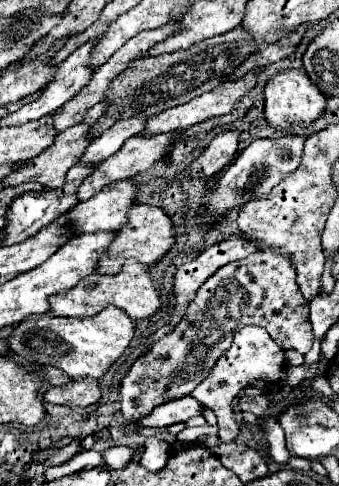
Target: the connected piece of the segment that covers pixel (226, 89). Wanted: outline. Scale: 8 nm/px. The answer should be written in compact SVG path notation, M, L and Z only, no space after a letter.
M247 72L247 74L241 76L239 80L221 82L217 88L213 88L213 90L209 90L209 92L205 92L205 94L201 94L201 96L197 96L197 98L185 102L185 104L175 106L175 108L169 108L169 110L165 110L165 112L161 112L161 114L149 118L149 120L145 122L145 130L143 130L141 134L145 134L145 136L153 136L153 134L179 132L179 130L185 130L185 128L189 128L189 126L193 126L193 124L197 124L197 122L207 120L207 118L223 116L223 114L231 112L233 108L237 108L239 100L241 100L241 98L255 86L255 82L257 82L257 72Z

